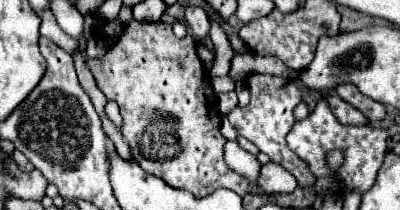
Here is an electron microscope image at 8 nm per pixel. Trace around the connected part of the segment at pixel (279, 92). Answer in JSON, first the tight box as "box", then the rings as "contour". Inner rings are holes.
{"box":[228,73,316,185],"contour":[[[260,73],[248,75],[246,85],[250,89],[250,103],[242,109],[236,107],[228,113],[228,121],[232,123],[232,127],[238,131],[238,135],[246,137],[262,153],[266,153],[270,157],[270,161],[274,161],[274,163],[282,165],[286,171],[290,171],[298,179],[298,185],[314,185],[316,179],[312,179],[308,167],[304,167],[304,161],[298,159],[296,155],[292,155],[292,151],[286,145],[286,135],[294,125],[292,109],[302,101],[302,93],[300,93],[298,85],[288,77],[272,77],[272,75],[260,75]]]}

